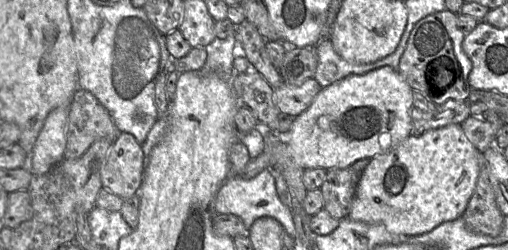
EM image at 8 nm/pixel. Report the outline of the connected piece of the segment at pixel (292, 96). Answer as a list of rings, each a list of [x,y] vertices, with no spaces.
[[[308,78],[300,84],[283,83],[273,91],[279,111],[297,117],[312,104],[321,89],[315,78]]]

